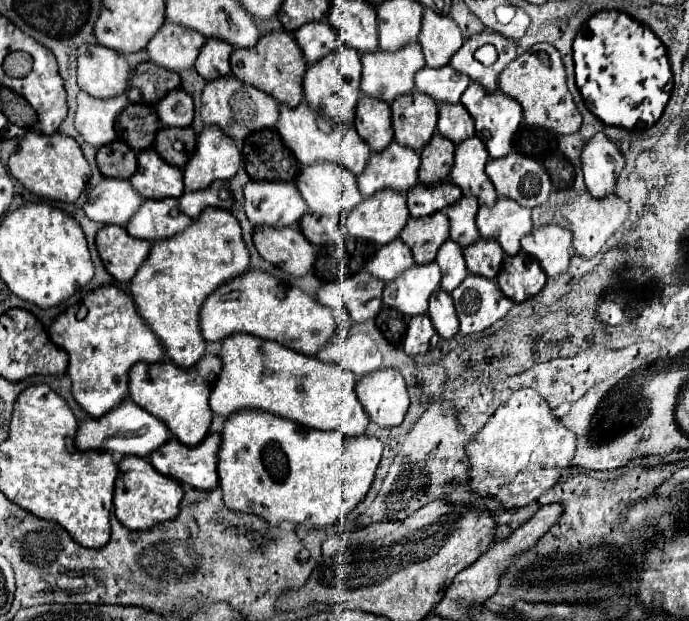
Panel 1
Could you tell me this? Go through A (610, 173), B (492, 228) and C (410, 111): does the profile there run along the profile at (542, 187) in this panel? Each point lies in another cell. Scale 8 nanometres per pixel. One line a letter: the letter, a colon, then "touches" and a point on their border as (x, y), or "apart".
A: apart
B: touches (515, 201)
C: apart

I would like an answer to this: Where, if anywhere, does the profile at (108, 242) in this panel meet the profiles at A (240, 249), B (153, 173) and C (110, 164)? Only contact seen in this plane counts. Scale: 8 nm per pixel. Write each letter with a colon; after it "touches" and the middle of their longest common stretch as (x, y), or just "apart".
A: touches (141, 264)
B: apart
C: apart

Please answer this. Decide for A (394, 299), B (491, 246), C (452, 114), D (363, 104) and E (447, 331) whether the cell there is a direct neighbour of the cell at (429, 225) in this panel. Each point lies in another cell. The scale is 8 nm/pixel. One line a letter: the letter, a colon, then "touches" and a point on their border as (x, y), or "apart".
A: touches (425, 262)
B: apart
C: apart
D: apart
E: apart

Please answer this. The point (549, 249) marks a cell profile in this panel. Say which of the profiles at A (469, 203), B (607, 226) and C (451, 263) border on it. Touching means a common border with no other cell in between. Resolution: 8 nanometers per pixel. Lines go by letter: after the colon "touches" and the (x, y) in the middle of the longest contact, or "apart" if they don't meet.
A: apart
B: touches (568, 232)
C: apart

